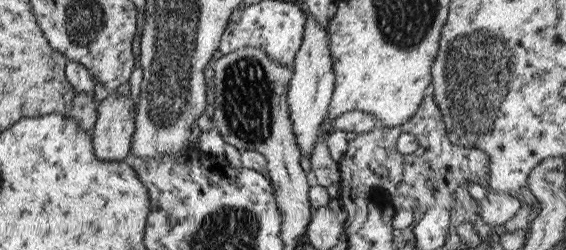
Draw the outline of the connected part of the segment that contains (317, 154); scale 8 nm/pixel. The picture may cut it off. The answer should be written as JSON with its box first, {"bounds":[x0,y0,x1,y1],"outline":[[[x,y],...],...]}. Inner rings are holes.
{"bounds":[309,124,340,186],"outline":[[[326,124],[320,125],[319,134],[314,140],[309,158],[311,171],[316,177],[316,183],[321,186],[329,186],[332,182],[338,182],[340,179],[339,162],[330,157],[326,147],[325,136],[327,132]]]}

